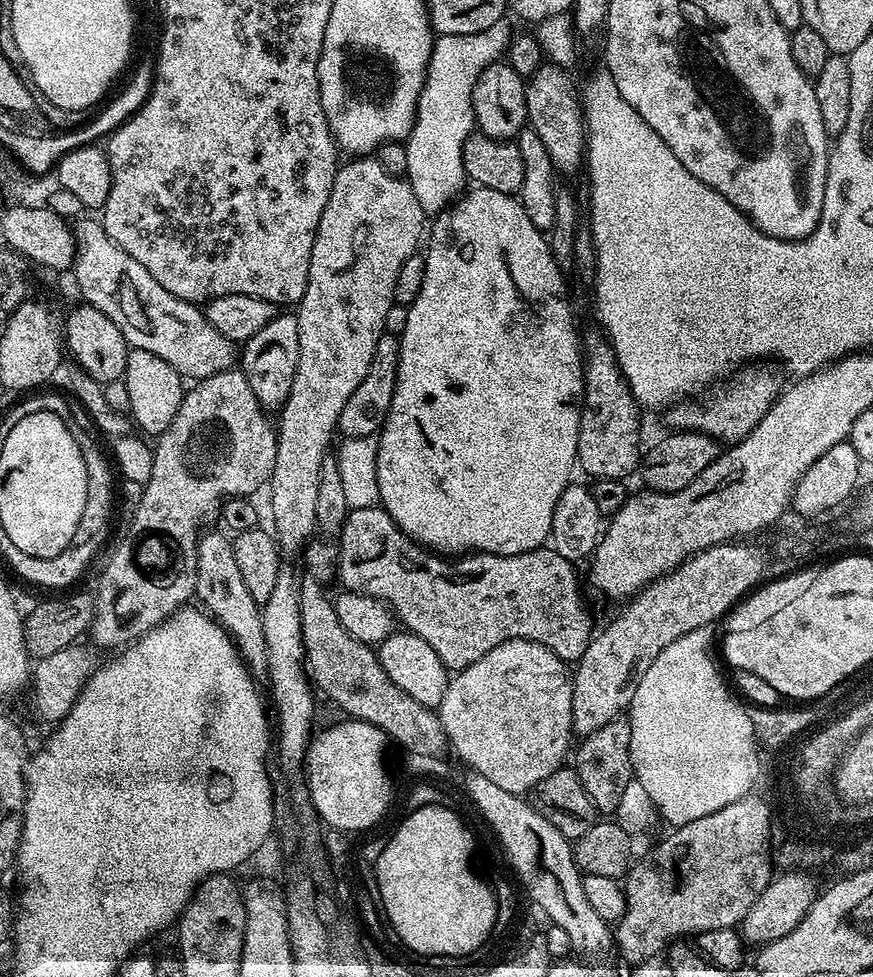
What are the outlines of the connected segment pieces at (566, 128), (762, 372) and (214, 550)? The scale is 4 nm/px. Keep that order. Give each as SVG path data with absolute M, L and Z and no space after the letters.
M551 62L545 68L537 67L527 77L524 93L526 94L527 123L542 138L550 154L550 162L557 173L581 171L586 160L586 125L578 84L567 76L563 67Z
M764 366L741 367L731 377L732 384L721 383L719 386L705 391L699 399L688 398L683 402L671 405L666 412L669 424L667 427L672 430L701 432L712 436L718 442L735 442L746 434L750 434L750 430L754 430L754 426L758 426L758 422L766 414L766 410L770 410L770 406L782 391L779 374L771 372L768 368L760 367Z
M212 530L205 531L197 542L195 599L200 599L199 607L228 633L229 638L236 645L236 653L243 660L253 680L267 681L268 659L266 634L262 634L260 621L261 605L256 604L254 598L250 598L250 590L246 590L246 582L238 571L238 562L234 562L231 539L223 531L220 531L221 533L210 531Z

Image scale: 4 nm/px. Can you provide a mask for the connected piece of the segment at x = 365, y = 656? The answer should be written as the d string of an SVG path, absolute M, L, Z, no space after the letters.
M304 574L299 577L298 591L300 593L298 610L300 611L300 625L302 626L302 638L304 639L304 658L310 673L310 679L319 691L321 688L344 711L343 715L345 717L360 720L360 714L370 714L372 712L370 702L376 702L376 698L378 698L378 702L382 702L382 706L386 706L382 698L402 698L402 696L405 696L406 690L394 686L394 682L390 682L386 670L382 670L377 649L371 644L358 642L358 638L346 634L342 622L338 622L333 597L324 593L327 592L325 585Z

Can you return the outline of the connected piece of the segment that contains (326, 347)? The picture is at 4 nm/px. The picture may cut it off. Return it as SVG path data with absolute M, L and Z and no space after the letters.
M352 158L349 164L341 163L336 170L334 186L330 190L330 198L326 202L326 210L322 210L322 218L318 222L318 230L314 238L314 246L310 254L310 270L308 271L308 281L306 282L306 294L301 298L298 311L295 313L298 322L298 366L294 374L294 382L290 386L290 394L279 409L280 424L278 420L278 431L276 433L276 457L274 458L274 470L270 481L272 488L272 524L277 544L285 553L299 553L304 545L313 537L317 531L316 507L318 506L318 470L322 470L322 458L329 455L328 443L332 440L332 432L337 431L342 414L342 406L358 390L358 382L366 378L366 370L370 370L370 362L374 358L374 350L378 346L378 338L385 335L384 323L388 320L388 311L394 308L394 282L398 282L398 270L402 270L402 262L406 258L417 255L416 243L421 243L426 232L426 213L422 206L418 206L418 198L414 198L414 190L407 179L391 176L375 158Z

